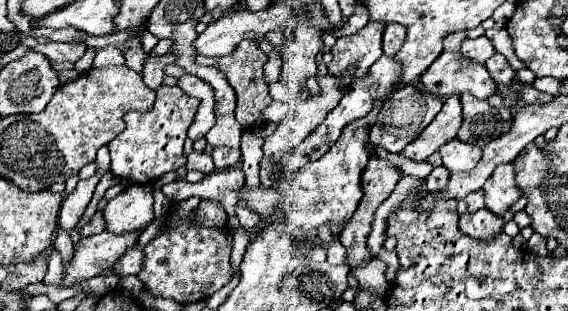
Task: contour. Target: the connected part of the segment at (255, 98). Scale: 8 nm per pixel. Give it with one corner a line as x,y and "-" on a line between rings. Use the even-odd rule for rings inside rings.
241,41
237,45
237,49
231,55
225,57
197,57
195,59
197,65
211,65
217,67
219,71
223,71
227,75
227,81
231,83
231,87
237,93
237,111
235,111
235,119
245,127
245,129
255,129
255,125
263,125
263,119
259,117
259,113
263,111
263,107
269,105
269,85
263,79
263,65
267,61
267,55
259,49
257,41

